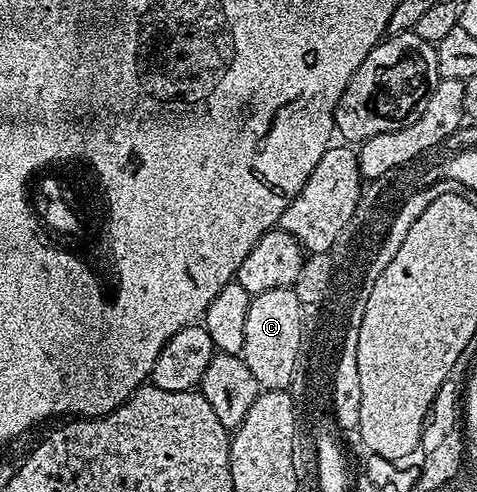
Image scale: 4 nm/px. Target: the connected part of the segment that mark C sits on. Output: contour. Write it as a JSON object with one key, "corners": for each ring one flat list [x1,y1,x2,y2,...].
{"corners":[[292,287,263,290,254,295,247,310,247,334,243,337,241,359,255,376,262,389,279,392,290,387,292,376,301,359,301,335,306,331,307,320,303,315,298,296]]}

